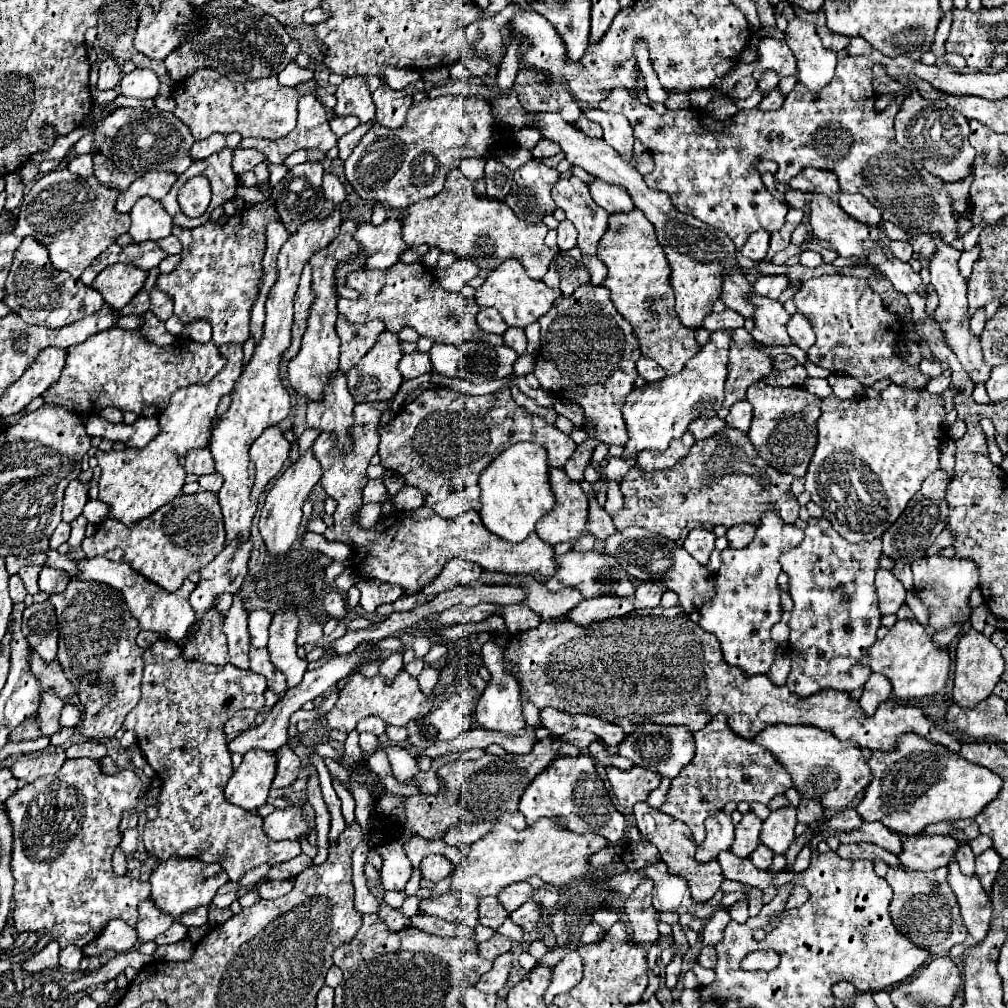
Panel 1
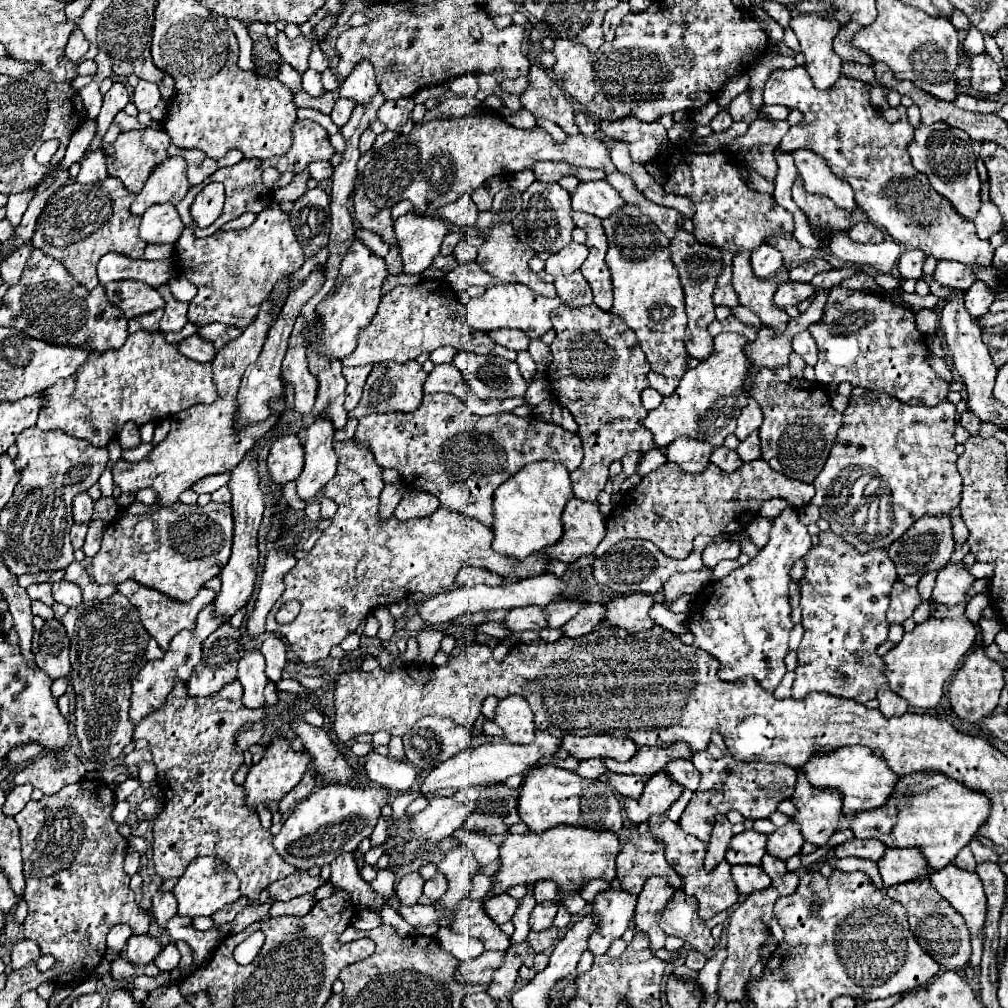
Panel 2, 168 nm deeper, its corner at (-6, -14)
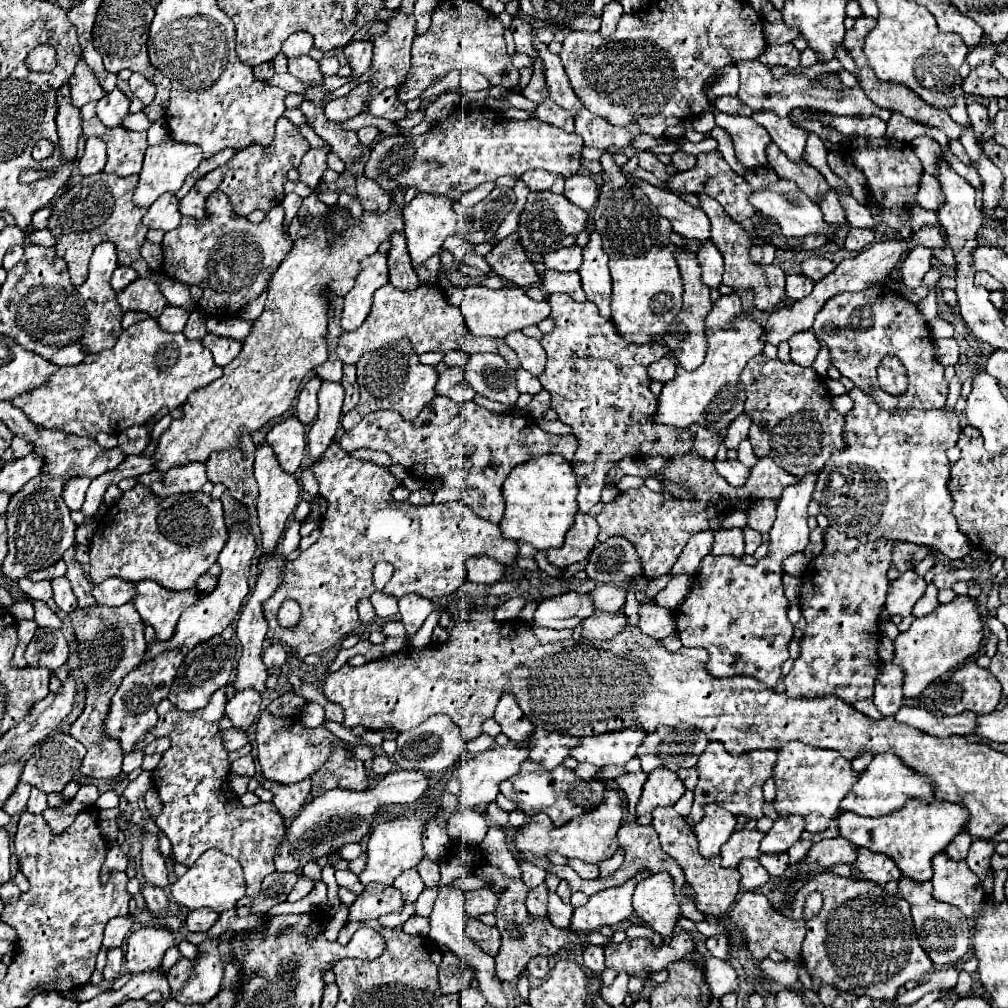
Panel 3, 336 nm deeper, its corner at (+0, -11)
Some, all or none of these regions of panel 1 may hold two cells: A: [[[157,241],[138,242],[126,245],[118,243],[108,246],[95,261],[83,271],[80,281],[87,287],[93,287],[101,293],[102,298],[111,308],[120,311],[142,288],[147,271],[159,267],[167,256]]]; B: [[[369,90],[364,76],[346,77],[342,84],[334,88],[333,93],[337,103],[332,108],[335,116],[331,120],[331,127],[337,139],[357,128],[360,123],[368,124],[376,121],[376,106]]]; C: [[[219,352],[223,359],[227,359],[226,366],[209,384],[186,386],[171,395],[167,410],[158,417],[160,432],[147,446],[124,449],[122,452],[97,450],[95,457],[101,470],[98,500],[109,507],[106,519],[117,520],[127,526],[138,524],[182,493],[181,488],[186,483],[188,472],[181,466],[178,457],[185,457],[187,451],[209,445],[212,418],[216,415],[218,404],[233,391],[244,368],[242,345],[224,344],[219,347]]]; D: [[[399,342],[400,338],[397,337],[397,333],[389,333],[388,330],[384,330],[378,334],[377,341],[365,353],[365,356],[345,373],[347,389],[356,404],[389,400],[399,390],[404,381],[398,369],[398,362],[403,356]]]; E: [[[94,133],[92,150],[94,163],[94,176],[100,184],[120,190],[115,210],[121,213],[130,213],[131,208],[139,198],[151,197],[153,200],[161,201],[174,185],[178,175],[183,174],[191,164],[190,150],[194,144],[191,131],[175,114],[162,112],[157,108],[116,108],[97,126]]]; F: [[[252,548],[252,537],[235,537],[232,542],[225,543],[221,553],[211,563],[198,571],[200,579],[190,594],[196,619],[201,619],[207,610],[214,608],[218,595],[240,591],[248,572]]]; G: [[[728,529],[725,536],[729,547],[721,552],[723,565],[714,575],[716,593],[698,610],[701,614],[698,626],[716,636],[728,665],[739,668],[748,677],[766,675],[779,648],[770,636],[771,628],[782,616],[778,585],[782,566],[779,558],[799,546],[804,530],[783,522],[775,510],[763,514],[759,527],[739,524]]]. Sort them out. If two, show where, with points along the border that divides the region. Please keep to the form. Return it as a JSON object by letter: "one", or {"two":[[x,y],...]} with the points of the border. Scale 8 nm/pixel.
{"A":{"two":[[146,271],[129,263],[117,262],[105,267],[92,280],[92,286]]},"B":{"two":[[335,116],[353,115],[359,123]]},"C":"one","D":"one","E":{"two":[[177,175],[160,170],[147,171],[120,191]]},"F":"one","G":{"two":[[756,527],[752,539],[746,546],[741,548],[728,547]]}}

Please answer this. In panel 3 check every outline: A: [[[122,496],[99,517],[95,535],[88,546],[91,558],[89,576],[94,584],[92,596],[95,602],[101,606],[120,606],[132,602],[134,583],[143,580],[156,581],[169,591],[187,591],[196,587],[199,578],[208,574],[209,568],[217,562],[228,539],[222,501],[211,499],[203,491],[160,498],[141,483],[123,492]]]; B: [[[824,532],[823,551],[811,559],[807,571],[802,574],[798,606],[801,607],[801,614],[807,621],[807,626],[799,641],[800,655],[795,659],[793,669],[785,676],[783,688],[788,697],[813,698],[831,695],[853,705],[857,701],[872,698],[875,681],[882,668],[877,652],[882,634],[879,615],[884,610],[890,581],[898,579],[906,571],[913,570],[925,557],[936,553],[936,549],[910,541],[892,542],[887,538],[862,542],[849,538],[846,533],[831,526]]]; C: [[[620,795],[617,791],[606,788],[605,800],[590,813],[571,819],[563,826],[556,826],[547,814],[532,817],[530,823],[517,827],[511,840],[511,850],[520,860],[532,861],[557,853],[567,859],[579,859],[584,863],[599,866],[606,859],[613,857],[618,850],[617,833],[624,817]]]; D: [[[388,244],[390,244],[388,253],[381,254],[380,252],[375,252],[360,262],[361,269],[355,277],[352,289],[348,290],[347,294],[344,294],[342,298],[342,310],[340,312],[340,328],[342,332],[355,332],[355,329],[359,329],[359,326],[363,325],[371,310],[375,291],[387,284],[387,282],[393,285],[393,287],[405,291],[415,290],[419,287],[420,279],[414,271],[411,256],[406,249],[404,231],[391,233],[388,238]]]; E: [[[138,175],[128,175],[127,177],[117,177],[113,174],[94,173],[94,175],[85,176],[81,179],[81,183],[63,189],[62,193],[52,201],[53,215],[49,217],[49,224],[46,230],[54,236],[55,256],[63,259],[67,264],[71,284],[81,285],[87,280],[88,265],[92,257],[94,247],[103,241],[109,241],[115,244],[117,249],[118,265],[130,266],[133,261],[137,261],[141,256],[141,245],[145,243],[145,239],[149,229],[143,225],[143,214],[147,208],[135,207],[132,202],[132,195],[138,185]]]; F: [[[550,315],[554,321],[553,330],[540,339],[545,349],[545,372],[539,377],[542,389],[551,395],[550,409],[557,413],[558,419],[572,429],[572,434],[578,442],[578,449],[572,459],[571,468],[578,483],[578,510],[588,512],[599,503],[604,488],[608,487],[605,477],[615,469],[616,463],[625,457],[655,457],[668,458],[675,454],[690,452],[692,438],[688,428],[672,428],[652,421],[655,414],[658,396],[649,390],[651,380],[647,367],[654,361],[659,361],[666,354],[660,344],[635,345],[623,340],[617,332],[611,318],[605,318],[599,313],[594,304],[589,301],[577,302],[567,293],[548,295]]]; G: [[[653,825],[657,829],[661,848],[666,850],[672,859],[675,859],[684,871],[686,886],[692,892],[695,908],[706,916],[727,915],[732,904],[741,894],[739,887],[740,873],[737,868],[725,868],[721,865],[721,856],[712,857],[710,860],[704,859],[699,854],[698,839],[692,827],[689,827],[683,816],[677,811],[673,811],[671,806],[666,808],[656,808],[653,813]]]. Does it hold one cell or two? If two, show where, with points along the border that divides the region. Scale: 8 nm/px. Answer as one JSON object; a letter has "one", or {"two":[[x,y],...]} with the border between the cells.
{"A":{"two":[[94,584],[110,576],[123,578],[133,584]]},"B":{"two":[[893,542],[891,546],[891,561],[887,569],[887,577],[890,580]]},"C":"one","D":{"two":[[386,254],[387,268],[388,281]]},"E":"one","F":"one","G":"one"}

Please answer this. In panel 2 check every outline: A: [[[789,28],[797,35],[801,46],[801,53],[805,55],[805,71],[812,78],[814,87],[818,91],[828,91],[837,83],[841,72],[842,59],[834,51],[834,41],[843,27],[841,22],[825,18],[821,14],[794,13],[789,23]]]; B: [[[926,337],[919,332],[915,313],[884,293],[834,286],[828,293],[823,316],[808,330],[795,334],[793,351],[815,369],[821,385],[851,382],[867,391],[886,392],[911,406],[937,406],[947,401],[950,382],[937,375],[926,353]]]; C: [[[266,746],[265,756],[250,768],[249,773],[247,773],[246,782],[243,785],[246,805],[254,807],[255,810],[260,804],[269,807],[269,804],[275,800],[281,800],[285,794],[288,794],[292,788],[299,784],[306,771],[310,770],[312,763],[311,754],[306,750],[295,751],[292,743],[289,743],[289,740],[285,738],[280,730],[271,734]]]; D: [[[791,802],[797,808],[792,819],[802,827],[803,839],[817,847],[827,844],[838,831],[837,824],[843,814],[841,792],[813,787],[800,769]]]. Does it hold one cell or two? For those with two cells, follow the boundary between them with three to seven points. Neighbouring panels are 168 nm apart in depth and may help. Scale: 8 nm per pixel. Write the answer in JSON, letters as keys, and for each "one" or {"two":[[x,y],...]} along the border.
{"A":"one","B":{"two":[[807,331],[812,335],[816,343],[817,358],[814,367]]},"C":"one","D":"one"}

